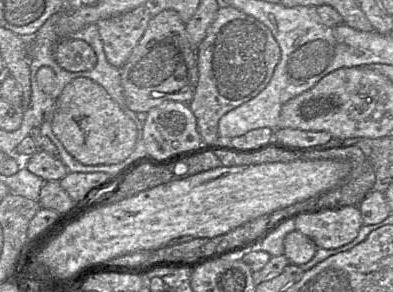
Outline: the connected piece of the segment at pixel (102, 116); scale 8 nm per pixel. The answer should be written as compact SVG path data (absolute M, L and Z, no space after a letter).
M78 77L68 83L56 99L51 122L54 135L66 151L83 165L113 165L124 161L137 142L135 123L96 82Z

